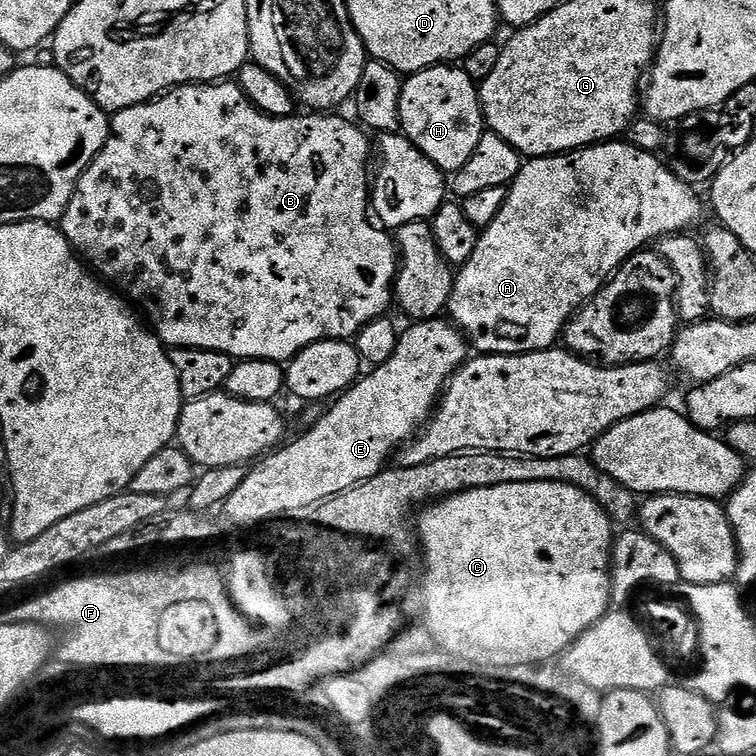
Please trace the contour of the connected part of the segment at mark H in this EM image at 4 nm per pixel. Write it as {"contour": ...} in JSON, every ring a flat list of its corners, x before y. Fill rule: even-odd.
{"contour":[[452,62,436,64,421,72,411,73,400,85,400,126,410,143,422,150,422,154,426,154,426,158,430,158,430,162,434,162,434,166,438,166,441,172,456,172,462,166,466,166,466,162,470,162,474,146,478,146,486,131,477,81,472,80,462,66]]}

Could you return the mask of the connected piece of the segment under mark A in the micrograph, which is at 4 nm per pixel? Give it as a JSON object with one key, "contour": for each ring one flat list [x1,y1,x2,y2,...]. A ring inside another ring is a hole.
{"contour":[[605,142,592,144,589,148,580,148,577,152,564,152,561,156,537,156,521,163,520,173,513,178,506,198,506,206,498,210,498,218,490,222,479,233,474,254,455,273,455,284,452,296,448,300,447,315,451,323,455,324,464,333,469,345,477,353,495,354,498,356,520,356,524,352,546,352,561,339,566,325,572,317,588,303,592,297,600,293,601,288,612,279,620,265,632,257,635,252,641,251,651,242,658,242,664,236,675,236,687,233,700,220,706,204,696,197,697,189,679,180,672,173,671,167,657,153,645,152,631,142]]}

